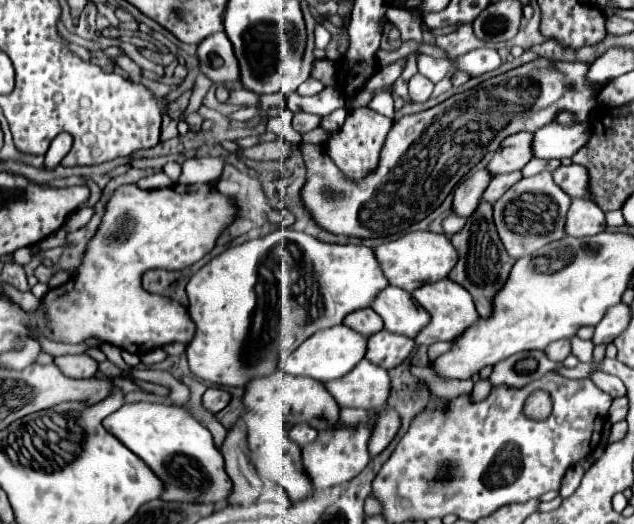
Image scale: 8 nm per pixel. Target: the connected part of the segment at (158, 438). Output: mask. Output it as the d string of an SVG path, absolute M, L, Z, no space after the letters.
M124 404L102 420L102 426L114 434L130 452L140 456L144 464L160 478L164 492L160 500L214 504L222 508L232 488L224 470L224 458L214 446L212 434L186 408L168 404Z

